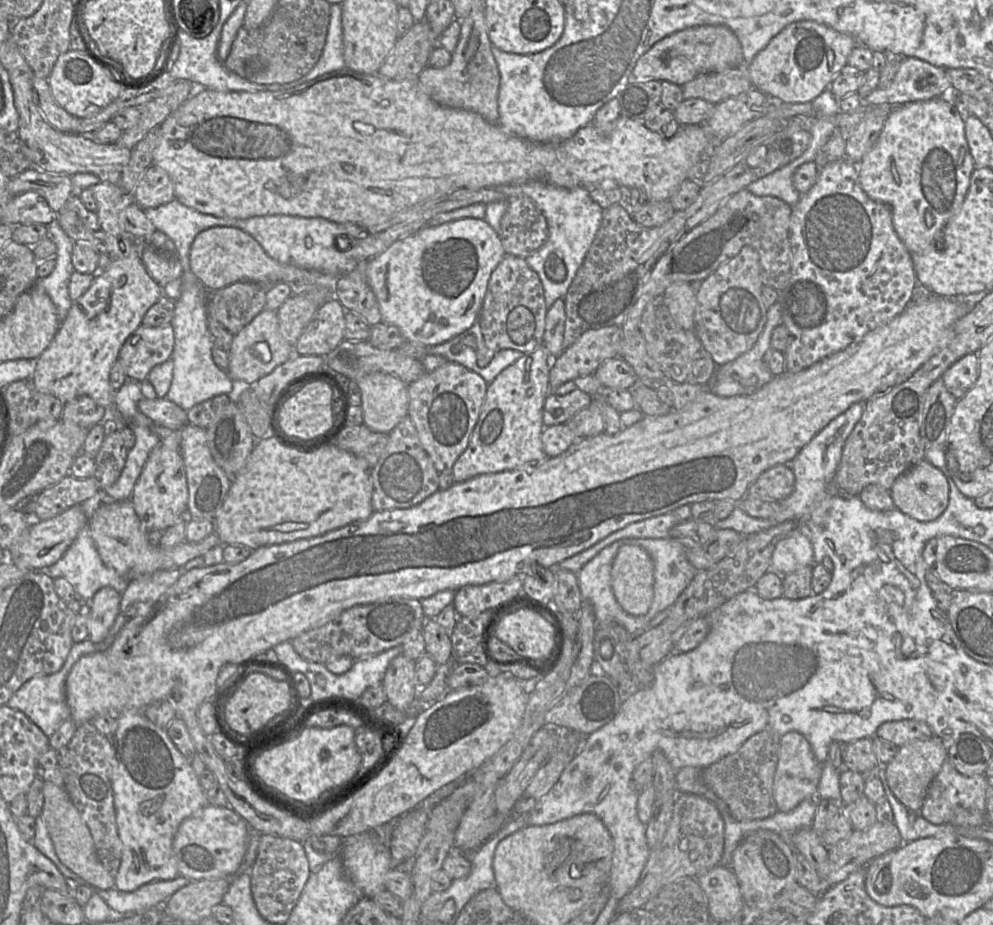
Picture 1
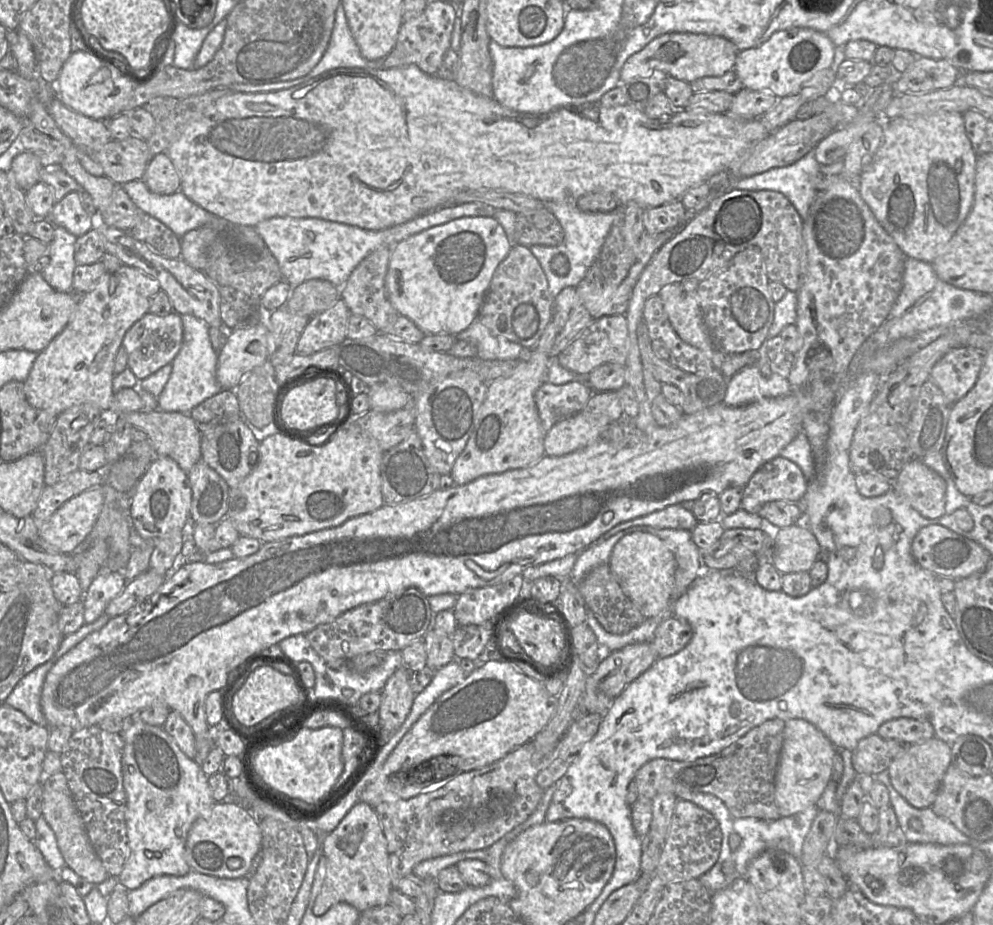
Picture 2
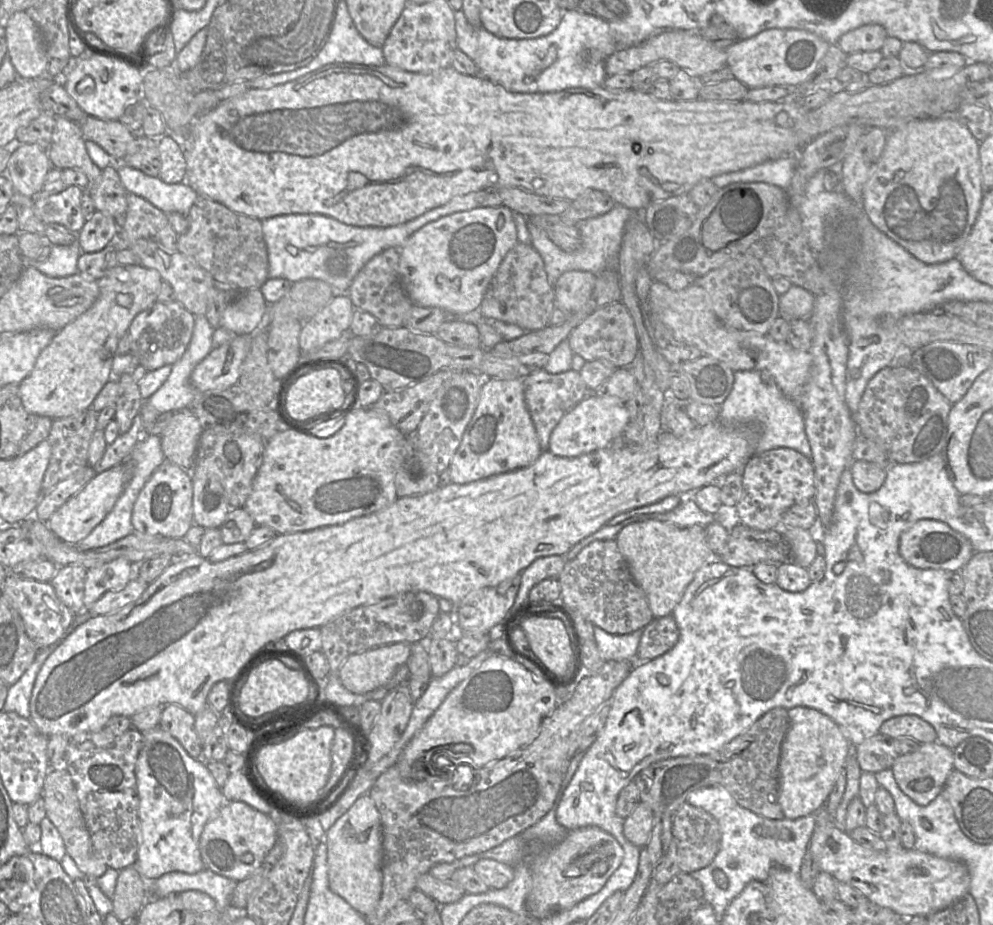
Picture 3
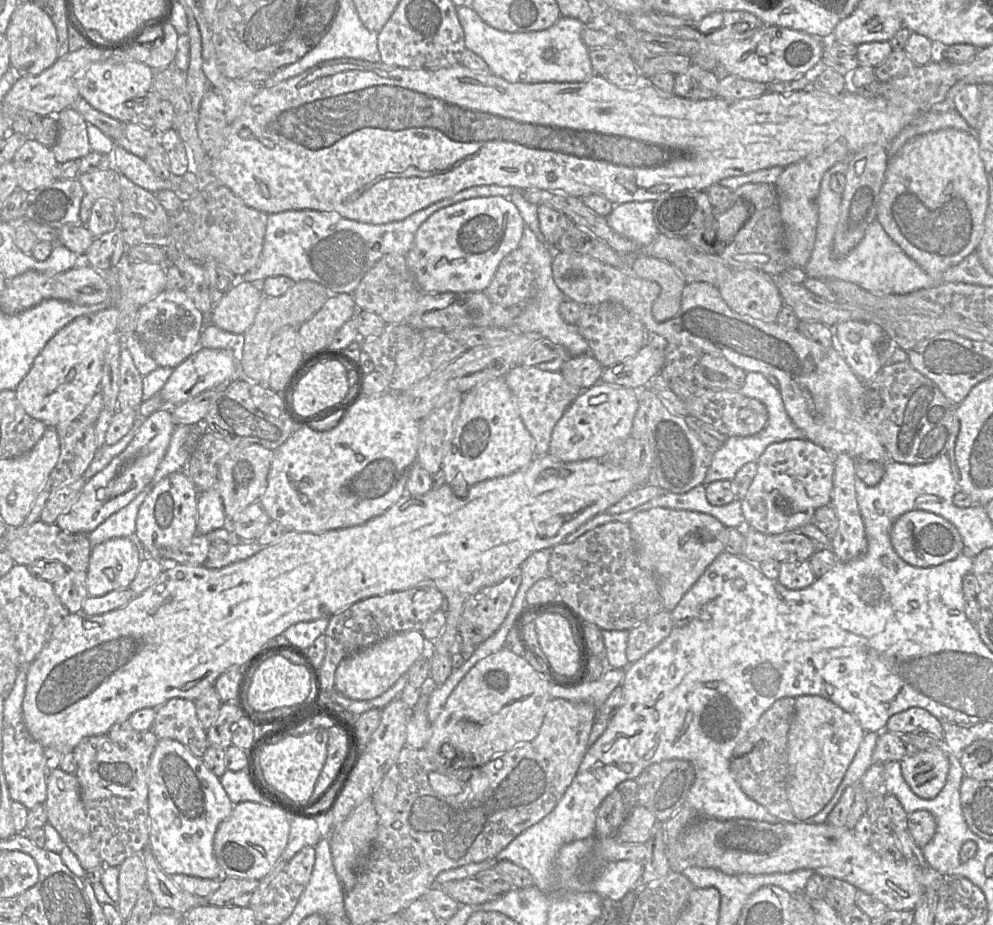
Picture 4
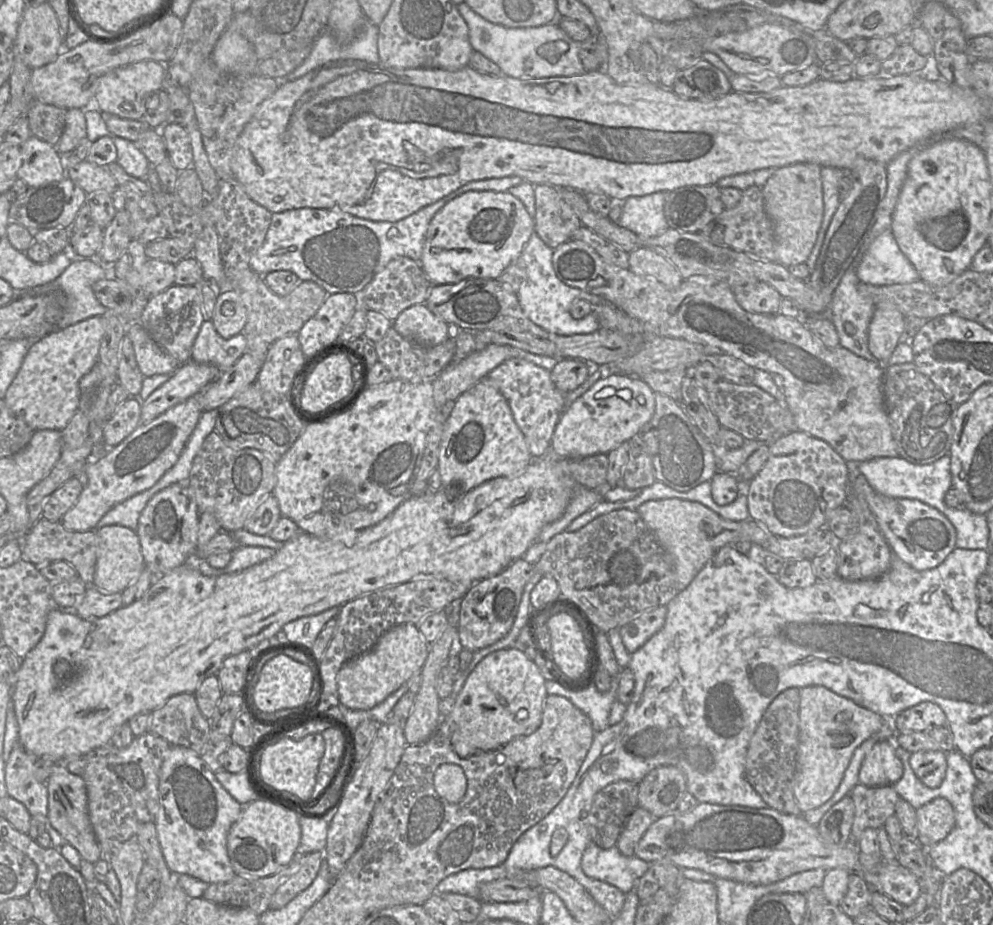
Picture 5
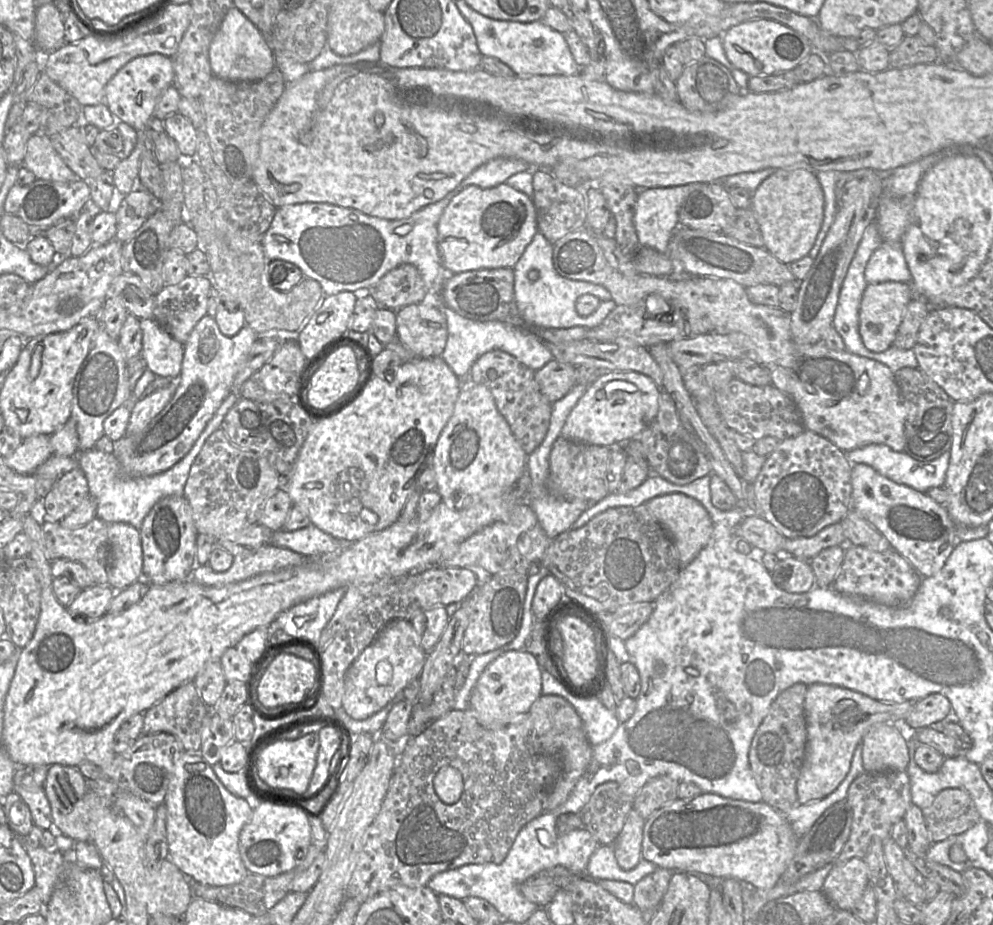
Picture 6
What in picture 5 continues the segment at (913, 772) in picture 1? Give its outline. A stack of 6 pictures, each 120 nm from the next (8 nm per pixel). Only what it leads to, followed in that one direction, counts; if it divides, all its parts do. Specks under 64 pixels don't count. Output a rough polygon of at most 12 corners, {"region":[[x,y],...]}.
{"region":[[913,752],[909,763],[927,787],[945,778],[946,753]]}

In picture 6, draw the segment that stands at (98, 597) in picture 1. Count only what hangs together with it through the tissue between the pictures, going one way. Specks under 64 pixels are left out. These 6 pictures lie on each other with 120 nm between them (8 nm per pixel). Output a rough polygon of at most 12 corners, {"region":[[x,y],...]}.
{"region":[[108,526],[108,585],[143,579],[140,530]]}

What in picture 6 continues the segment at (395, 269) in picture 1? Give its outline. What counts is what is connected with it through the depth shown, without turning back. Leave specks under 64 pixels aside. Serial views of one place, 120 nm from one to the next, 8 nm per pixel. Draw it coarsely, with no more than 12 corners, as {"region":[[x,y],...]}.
{"region":[[466,187],[437,230],[448,274],[513,268],[532,198]]}

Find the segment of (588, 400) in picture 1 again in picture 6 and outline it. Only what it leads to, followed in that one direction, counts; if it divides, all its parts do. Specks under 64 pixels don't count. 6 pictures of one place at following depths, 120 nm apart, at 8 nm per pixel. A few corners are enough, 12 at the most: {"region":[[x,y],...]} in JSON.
{"region":[[504,351],[473,363],[525,453],[543,442],[552,403],[535,371]]}

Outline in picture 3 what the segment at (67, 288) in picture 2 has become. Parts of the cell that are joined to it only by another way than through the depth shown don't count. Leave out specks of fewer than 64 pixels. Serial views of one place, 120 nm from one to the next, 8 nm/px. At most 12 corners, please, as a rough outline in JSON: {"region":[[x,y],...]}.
{"region":[[78,240],[52,245],[45,262],[26,261],[41,273],[62,278],[78,273]]}

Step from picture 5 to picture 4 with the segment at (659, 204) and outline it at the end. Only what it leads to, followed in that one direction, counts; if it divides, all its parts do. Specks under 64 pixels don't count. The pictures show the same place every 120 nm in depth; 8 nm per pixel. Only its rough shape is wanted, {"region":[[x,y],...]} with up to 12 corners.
{"region":[[653,201],[617,204],[613,231],[643,248],[660,234]]}

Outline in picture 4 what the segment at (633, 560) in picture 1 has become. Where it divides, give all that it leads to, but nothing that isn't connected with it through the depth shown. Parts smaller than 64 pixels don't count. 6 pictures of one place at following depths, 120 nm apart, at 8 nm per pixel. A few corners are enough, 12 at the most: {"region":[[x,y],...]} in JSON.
{"region":[[654,507],[628,525],[637,561],[676,608],[724,551],[728,528]]}

